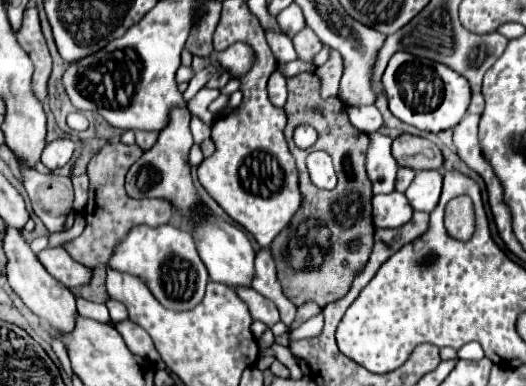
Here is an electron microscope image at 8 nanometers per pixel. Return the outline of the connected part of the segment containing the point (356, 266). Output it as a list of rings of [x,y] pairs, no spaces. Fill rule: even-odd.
[[[307,72],[287,78],[289,98],[285,104],[285,138],[291,154],[297,160],[303,204],[291,218],[291,224],[281,230],[281,234],[271,242],[271,254],[283,294],[295,306],[315,300],[321,308],[325,308],[329,302],[343,298],[349,292],[353,278],[365,268],[365,262],[369,260],[373,248],[375,226],[371,216],[371,182],[365,172],[365,152],[369,148],[369,138],[361,130],[353,128],[347,118],[345,104],[339,98],[321,98],[319,86],[319,78]],[[297,124],[311,124],[319,134],[319,140],[309,150],[299,150],[293,144],[293,126]],[[313,150],[323,150],[333,158],[333,166],[339,176],[335,190],[319,190],[309,182],[305,156]],[[353,240],[359,242],[357,250],[349,248],[349,242]],[[343,260],[349,260],[349,266],[343,266]]]

